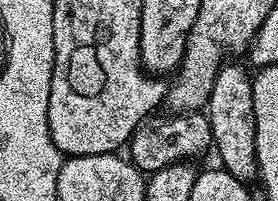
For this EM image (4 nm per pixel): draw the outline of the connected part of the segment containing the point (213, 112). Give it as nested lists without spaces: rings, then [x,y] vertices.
[[[225,62],[215,77],[214,87],[211,88],[210,99],[206,106],[208,122],[215,152],[220,157],[219,164],[234,175],[239,181],[250,183],[259,176],[257,167],[257,123],[254,118],[254,95],[252,77],[245,69]]]

